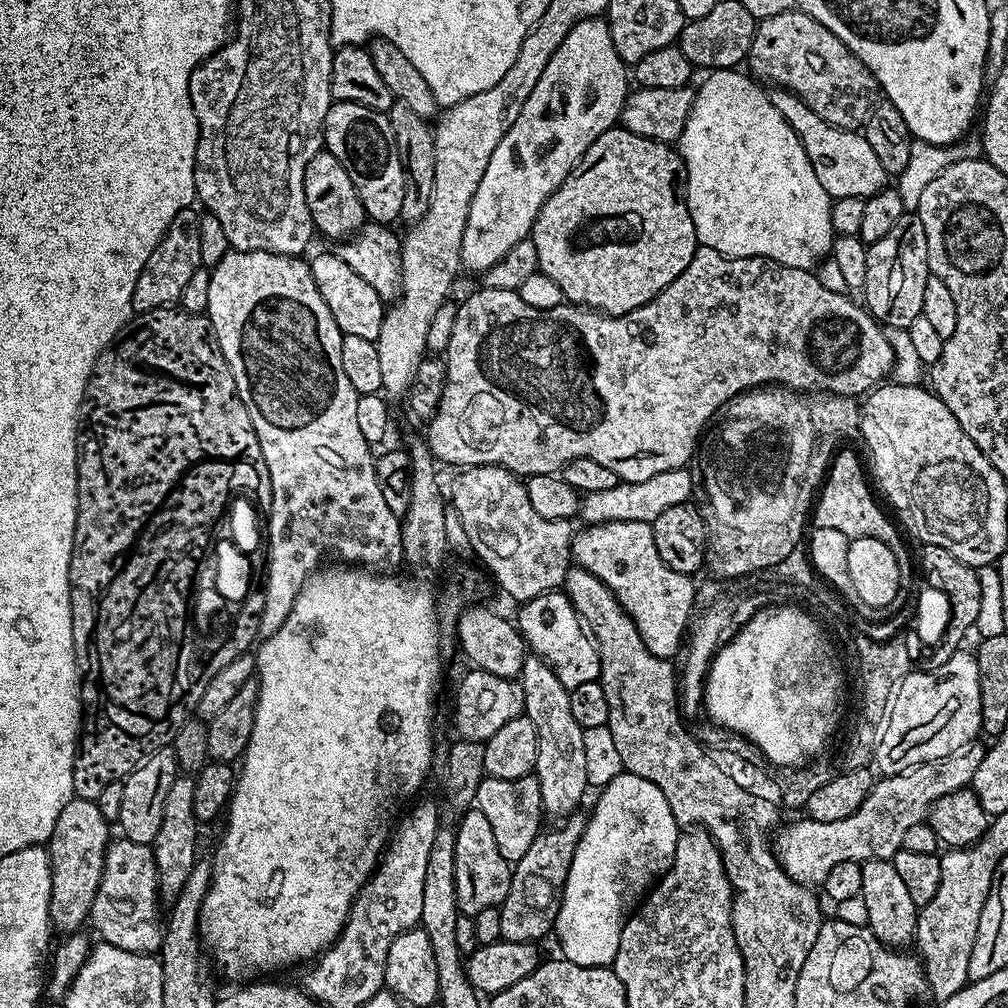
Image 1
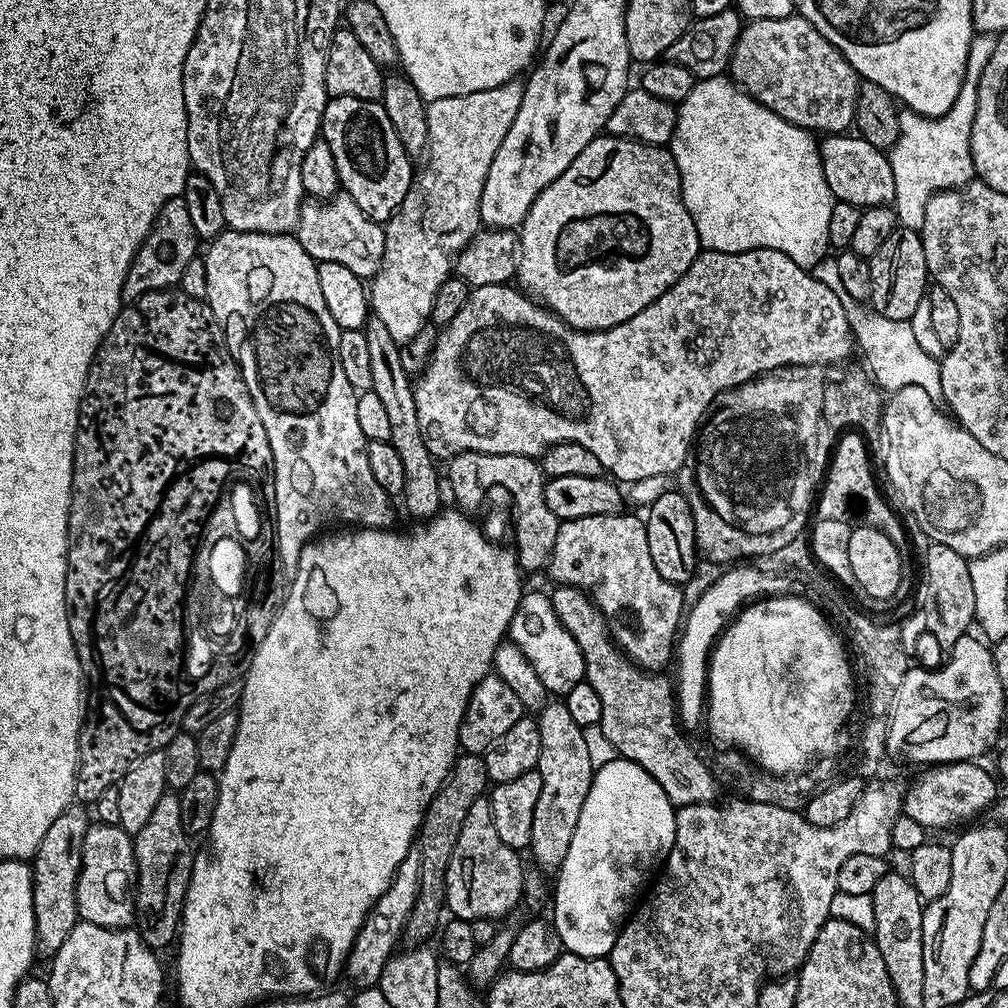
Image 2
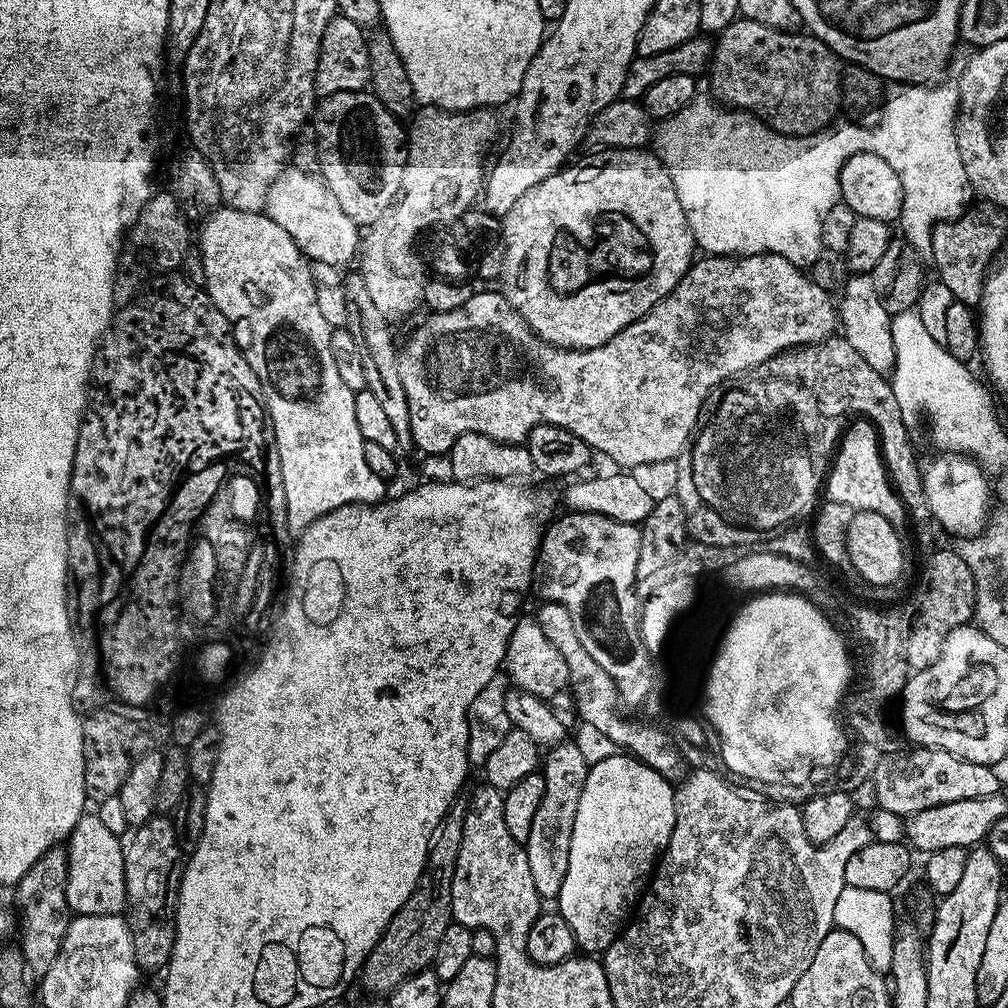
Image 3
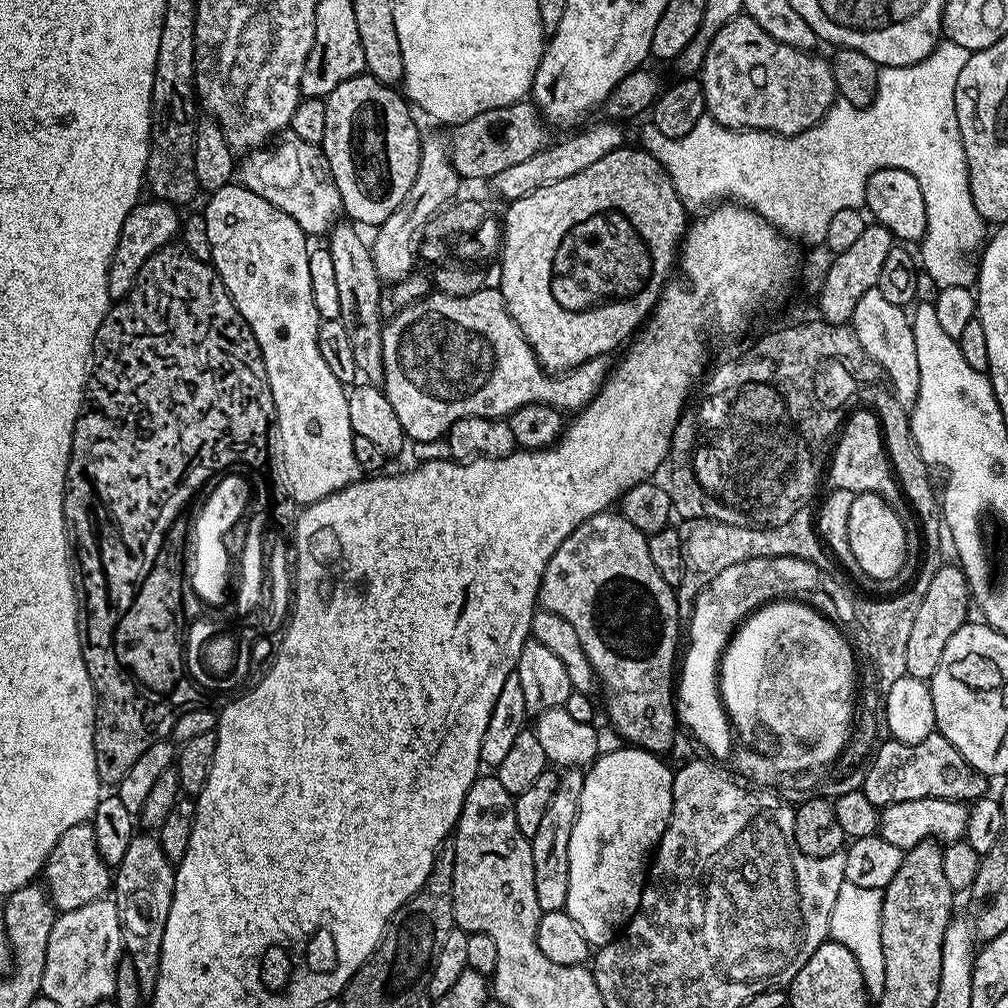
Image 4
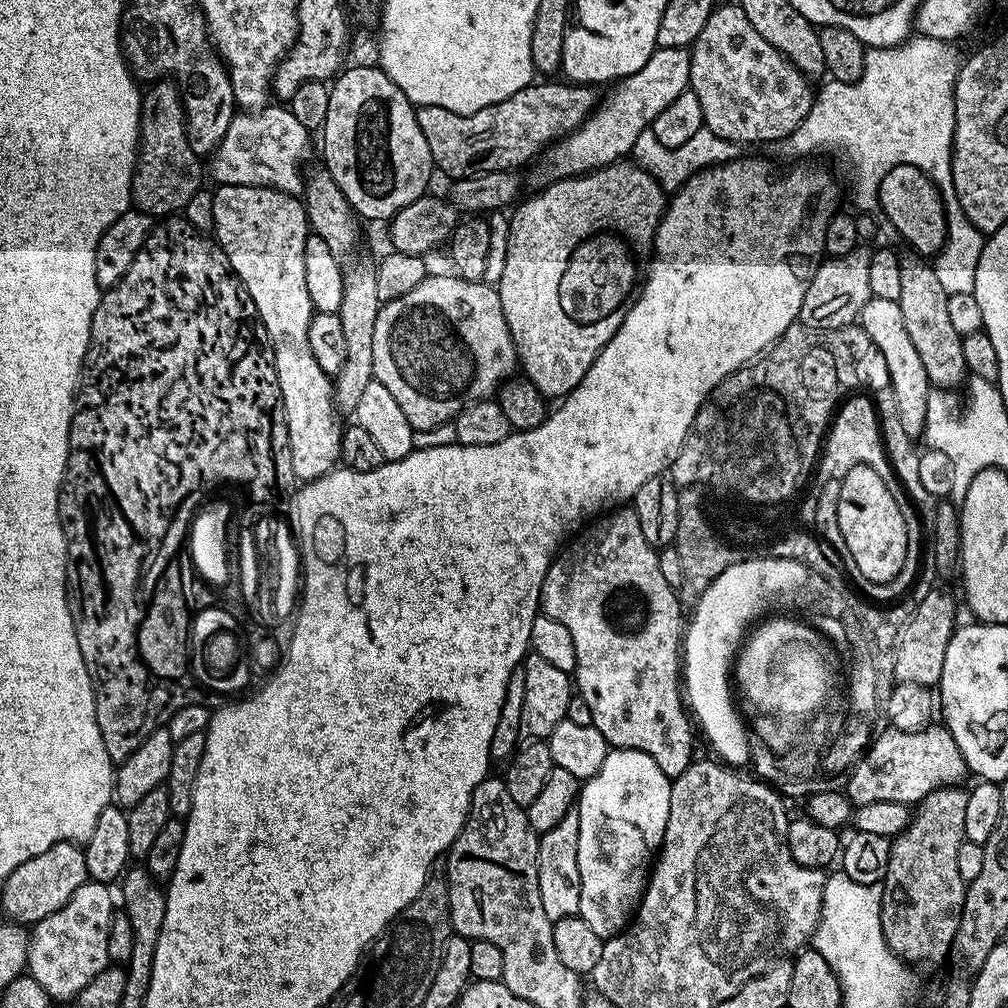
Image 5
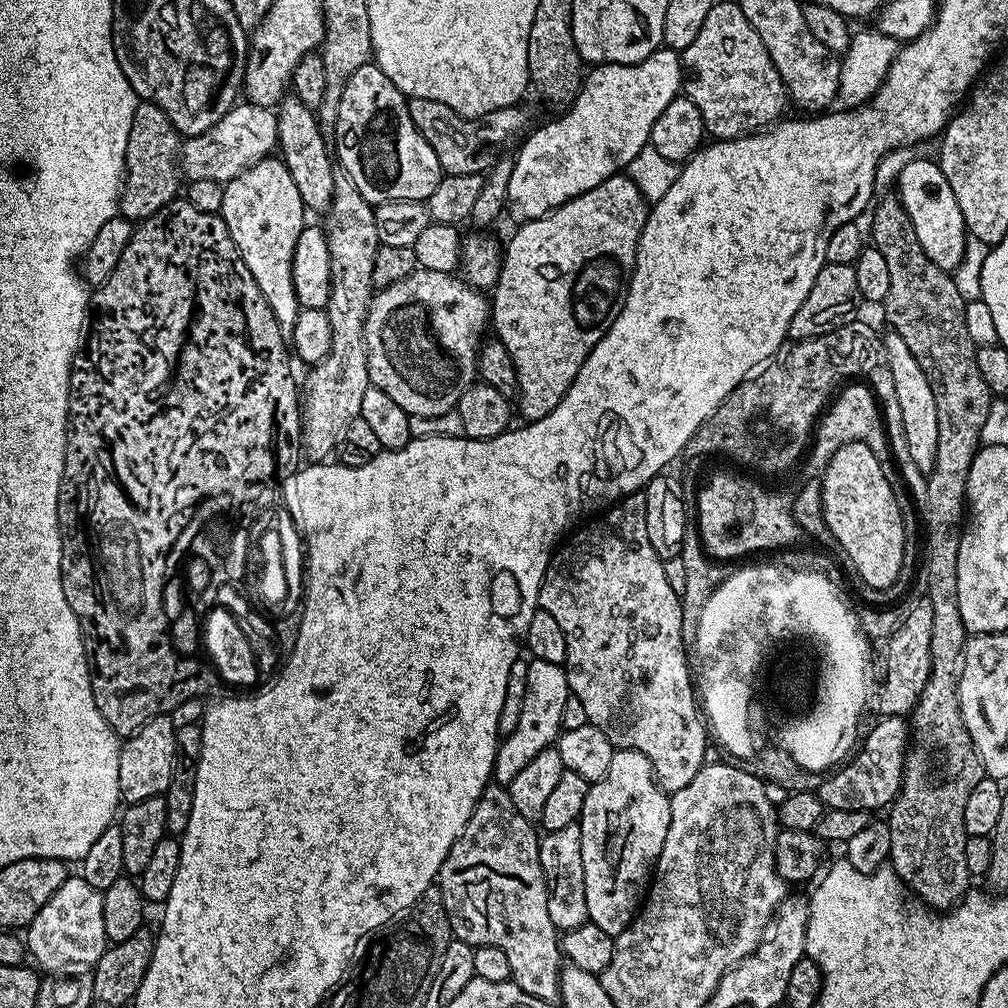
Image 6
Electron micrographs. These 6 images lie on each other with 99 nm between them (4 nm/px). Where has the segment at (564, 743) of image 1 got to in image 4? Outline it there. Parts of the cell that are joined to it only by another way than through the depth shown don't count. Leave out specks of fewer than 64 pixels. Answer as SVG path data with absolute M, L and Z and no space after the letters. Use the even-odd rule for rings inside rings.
M569 768L560 772L558 790L553 801L546 809L546 815L538 826L538 834L530 837L534 854L534 890L538 894L538 906L541 913L563 912L566 906L567 891L570 890L570 862L568 847L570 834L574 830L576 815L580 809L584 772L578 768Z

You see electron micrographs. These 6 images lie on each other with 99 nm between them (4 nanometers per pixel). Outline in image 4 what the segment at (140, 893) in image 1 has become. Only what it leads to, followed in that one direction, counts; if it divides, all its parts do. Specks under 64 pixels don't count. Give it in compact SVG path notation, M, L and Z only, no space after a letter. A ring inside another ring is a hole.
M91 823L70 826L70 830L62 834L44 864L42 880L57 913L78 910L78 906L86 906L86 902L103 900L109 895L114 876L98 852L98 842L95 841Z

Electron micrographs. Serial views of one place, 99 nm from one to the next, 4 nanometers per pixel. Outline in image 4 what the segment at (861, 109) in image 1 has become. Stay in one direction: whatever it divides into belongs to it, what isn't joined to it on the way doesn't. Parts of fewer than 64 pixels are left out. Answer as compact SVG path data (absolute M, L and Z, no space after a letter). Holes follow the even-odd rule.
M746 15L735 16L718 30L718 34L714 34L698 73L706 98L707 115L727 128L777 132L780 136L793 136L813 128L838 98L831 63L816 55L815 51L803 52L770 38L758 22Z

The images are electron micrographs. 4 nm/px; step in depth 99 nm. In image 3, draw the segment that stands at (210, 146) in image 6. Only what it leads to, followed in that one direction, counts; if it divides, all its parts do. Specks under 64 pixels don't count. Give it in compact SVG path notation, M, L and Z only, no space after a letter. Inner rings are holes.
M297 169L292 174L285 174L271 184L266 202L268 215L294 238L308 259L345 267L344 264L352 258L354 260L361 249L361 227L346 214L337 194L325 182L323 175Z

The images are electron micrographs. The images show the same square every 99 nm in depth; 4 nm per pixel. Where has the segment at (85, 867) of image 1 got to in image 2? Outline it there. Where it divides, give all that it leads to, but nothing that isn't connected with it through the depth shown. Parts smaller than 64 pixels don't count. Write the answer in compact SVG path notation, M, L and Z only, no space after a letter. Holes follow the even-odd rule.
M76 802L69 804L66 810L62 810L62 814L58 814L58 818L54 818L35 856L31 857L36 951L41 957L51 958L58 950L62 950L62 942L70 938L70 932L78 922L76 887L82 866L82 846L86 842L86 830L89 827L89 809Z

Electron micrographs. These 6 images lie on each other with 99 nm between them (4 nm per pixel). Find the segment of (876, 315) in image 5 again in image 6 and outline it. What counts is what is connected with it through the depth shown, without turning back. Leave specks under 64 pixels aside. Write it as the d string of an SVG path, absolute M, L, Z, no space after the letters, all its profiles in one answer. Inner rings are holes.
M889 331L882 343L883 351L888 351L888 372L892 375L892 396L896 399L896 408L900 411L900 428L904 431L902 447L910 450L910 458L914 466L925 474L936 467L938 458L938 402L934 402L934 390L930 390L922 366L918 366L918 358L910 354L910 346L902 342L898 333Z

